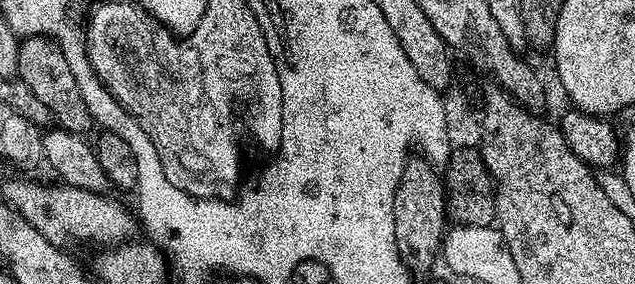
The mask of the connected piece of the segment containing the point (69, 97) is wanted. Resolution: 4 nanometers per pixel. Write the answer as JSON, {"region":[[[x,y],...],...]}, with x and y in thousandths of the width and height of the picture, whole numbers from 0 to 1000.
{"region":[[[44,127],[30,151],[27,278],[35,282],[38,303],[44,303],[44,317],[50,317],[50,331],[57,331],[63,359],[69,359],[69,373],[76,373],[83,433],[90,447],[118,472],[135,472],[140,451],[150,447],[145,401],[132,363],[132,331],[126,331],[126,303],[120,303],[120,261],[113,261],[113,232],[107,232],[107,204],[101,204],[101,176],[80,127]]]}

